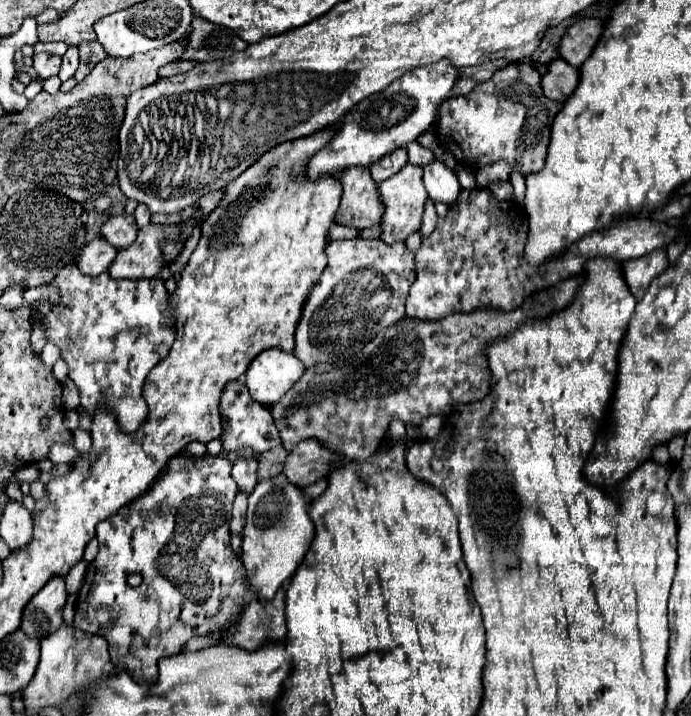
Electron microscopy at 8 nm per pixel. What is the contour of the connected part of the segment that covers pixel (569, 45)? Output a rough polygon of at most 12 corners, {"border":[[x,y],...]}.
{"border":[[579,19],[559,43],[559,55],[579,67],[601,37],[601,19]]}

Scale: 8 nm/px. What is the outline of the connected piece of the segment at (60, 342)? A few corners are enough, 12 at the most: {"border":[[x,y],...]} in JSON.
{"border":[[53,279],[39,305],[81,407],[147,417],[153,361],[175,339],[159,279]]}

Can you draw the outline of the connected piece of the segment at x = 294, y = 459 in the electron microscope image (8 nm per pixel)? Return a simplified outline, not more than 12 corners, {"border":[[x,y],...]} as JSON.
{"border":[[301,441],[287,455],[283,475],[307,487],[331,471],[335,453]]}

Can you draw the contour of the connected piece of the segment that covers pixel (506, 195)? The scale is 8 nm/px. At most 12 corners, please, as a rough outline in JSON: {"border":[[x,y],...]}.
{"border":[[509,181],[491,183],[489,189],[497,199],[511,199]]}

